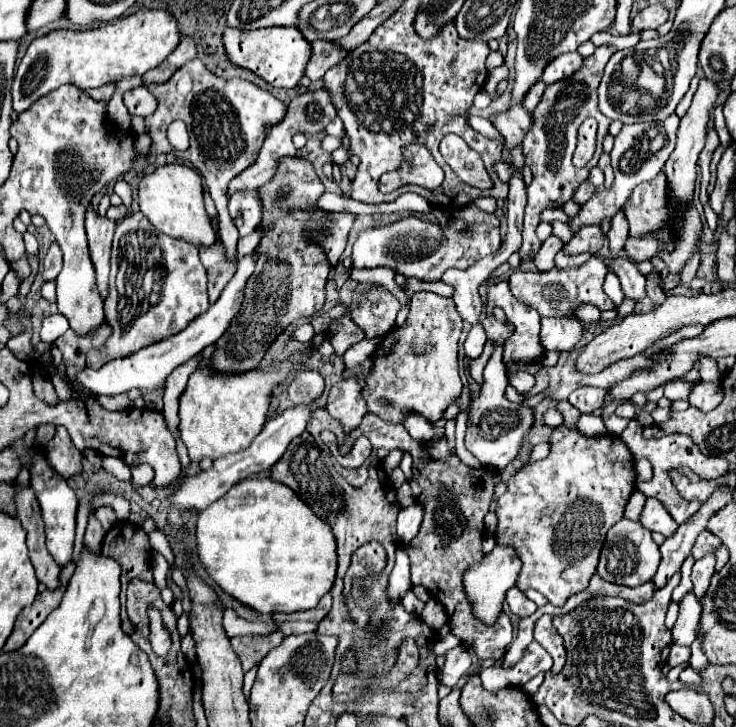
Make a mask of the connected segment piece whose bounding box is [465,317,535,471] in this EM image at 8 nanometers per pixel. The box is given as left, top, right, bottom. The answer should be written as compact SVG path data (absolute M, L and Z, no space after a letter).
M485 317L481 321L487 339L491 339L495 343L495 353L491 355L489 363L485 365L485 381L481 385L481 395L471 403L471 411L469 411L469 423L467 423L467 435L465 435L465 445L467 449L481 461L483 467L487 469L503 469L507 467L517 453L521 451L523 439L531 433L533 427L533 407L529 405L517 405L507 401L505 397L505 387L507 387L507 367L503 363L503 355L501 355L501 347L503 341L511 335L513 327L507 323L499 323L495 317Z

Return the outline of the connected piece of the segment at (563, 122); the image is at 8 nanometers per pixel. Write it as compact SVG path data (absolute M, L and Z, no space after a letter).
M611 45L597 47L595 53L585 59L579 75L573 75L571 79L565 79L563 83L547 85L541 103L533 111L535 131L531 131L531 135L527 135L527 139L523 139L523 157L525 157L525 165L531 167L531 171L533 171L533 180L527 187L529 203L527 203L527 211L525 211L521 259L533 257L541 247L541 241L535 235L535 227L539 223L539 213L547 207L555 209L555 207L561 207L565 201L569 201L573 195L573 189L583 179L587 179L589 171L597 165L597 159L603 151L603 143L597 145L593 161L589 161L585 167L573 167L571 155L573 155L575 143L577 143L577 129L587 117L595 117L599 121L599 141L607 135L611 119L607 119L597 107L597 85L601 81L603 69L613 53L615 53L615 47L611 47Z

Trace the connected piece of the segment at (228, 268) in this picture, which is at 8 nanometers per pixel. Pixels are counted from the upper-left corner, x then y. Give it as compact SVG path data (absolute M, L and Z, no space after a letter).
M213 217L211 223L213 223L213 231L215 231L215 243L199 247L199 253L201 253L201 263L207 269L209 301L215 303L219 299L223 287L227 285L227 281L235 275L237 263L235 261L231 263L231 259L227 259L225 245L221 243L221 235L219 235L219 217Z

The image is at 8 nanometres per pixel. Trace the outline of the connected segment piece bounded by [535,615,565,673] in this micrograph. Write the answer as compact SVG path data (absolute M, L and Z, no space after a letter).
M543 615L535 623L535 641L539 641L541 647L545 647L549 651L549 655L553 657L553 669L551 671L559 673L563 663L565 663L565 649L563 649L563 639L555 631L551 619L553 619L551 615Z

